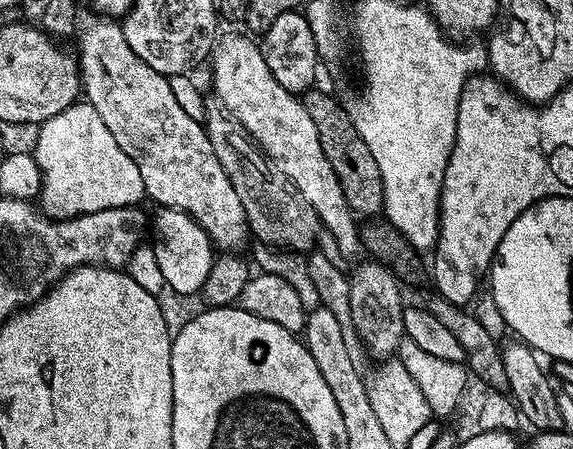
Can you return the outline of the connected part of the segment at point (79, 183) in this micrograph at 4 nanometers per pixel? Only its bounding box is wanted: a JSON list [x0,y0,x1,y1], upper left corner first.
[33,101,144,219]

